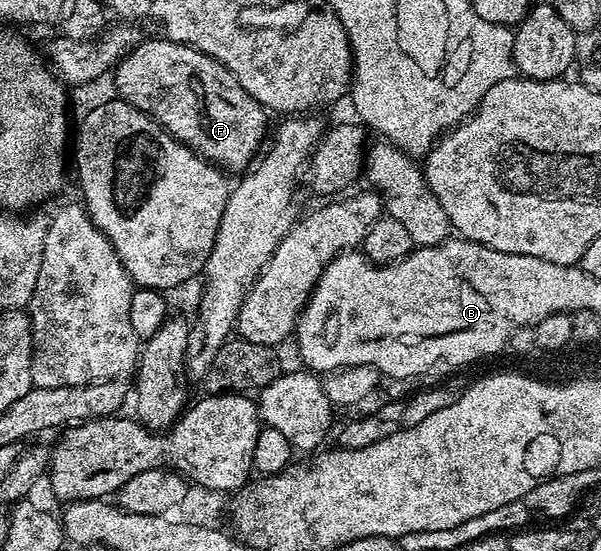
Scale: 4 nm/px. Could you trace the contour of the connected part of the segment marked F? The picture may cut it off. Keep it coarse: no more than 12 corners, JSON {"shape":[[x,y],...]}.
{"shape":[[165,38],[115,93],[219,169],[259,155],[267,109],[222,63]]}

